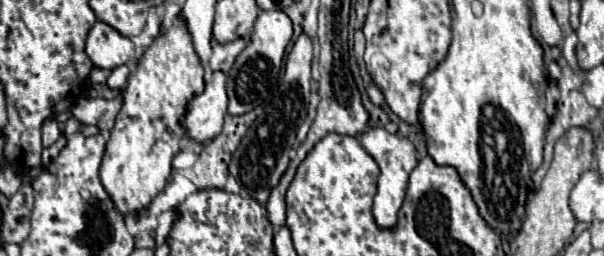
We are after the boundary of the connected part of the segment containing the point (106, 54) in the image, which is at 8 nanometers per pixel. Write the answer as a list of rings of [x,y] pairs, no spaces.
[[[96,22],[86,40],[86,56],[92,60],[94,68],[114,70],[134,60],[136,50],[130,38],[120,36],[104,22]]]

